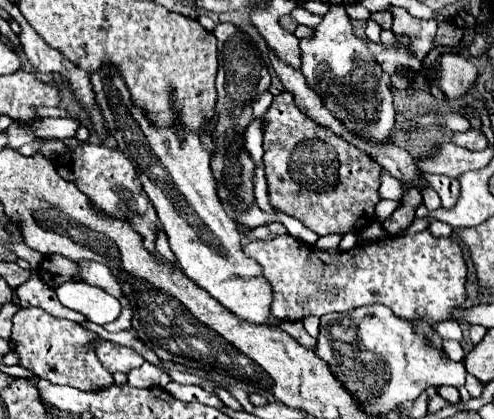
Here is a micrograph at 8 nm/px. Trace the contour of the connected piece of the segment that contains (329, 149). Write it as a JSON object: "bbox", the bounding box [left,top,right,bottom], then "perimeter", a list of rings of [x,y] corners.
{"bbox":[263,92,381,236],"perimeter":[[[281,92],[273,98],[267,114],[263,116],[263,164],[269,182],[269,200],[279,212],[299,218],[309,230],[317,236],[327,234],[347,234],[347,232],[361,232],[367,224],[375,222],[375,206],[379,202],[377,190],[381,184],[381,166],[367,156],[367,152],[359,152],[359,148],[351,148],[347,140],[335,136],[329,128],[311,120],[305,112],[301,112],[291,92]]]}

